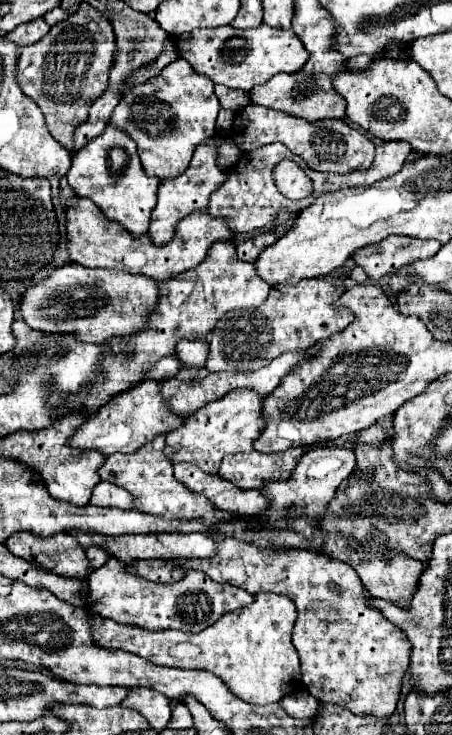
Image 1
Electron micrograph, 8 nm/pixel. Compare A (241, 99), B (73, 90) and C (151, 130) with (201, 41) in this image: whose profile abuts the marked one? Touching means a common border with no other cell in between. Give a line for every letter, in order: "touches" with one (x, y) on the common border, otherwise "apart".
A: touches (230, 87)
B: apart
C: touches (196, 70)

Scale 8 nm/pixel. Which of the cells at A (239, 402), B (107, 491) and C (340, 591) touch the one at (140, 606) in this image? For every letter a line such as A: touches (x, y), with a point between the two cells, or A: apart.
A: apart
B: apart
C: touches (221, 583)

